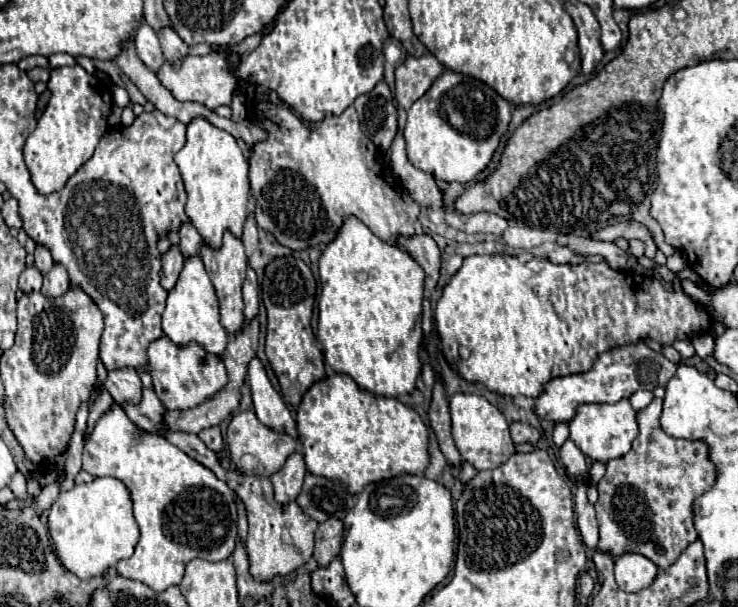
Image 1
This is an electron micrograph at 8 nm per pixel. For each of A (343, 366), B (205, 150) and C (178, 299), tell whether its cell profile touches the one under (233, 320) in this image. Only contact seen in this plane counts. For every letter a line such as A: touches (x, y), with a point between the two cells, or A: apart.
A: apart
B: touches (222, 240)
C: touches (215, 294)

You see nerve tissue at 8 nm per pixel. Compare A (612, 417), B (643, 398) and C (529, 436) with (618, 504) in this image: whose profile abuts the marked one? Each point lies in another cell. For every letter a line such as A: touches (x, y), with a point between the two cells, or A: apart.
A: touches (632, 442)
B: touches (646, 406)
C: apart

